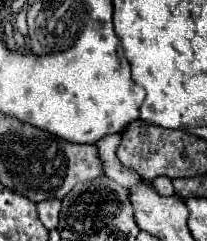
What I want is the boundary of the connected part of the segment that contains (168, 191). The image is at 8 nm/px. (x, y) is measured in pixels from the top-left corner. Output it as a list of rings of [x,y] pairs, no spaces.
[[[156,177],[154,179],[154,187],[160,195],[174,195],[174,187],[172,187],[172,181],[170,177]]]

